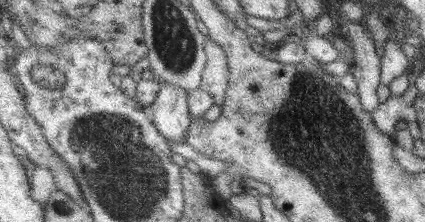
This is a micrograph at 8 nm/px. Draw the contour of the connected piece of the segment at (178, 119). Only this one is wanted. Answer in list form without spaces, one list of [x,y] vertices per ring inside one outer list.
[[[164,83],[160,89],[158,98],[148,109],[151,113],[152,121],[159,128],[162,136],[172,142],[185,142],[188,129],[193,121],[193,114],[189,107],[189,92],[175,84]]]

